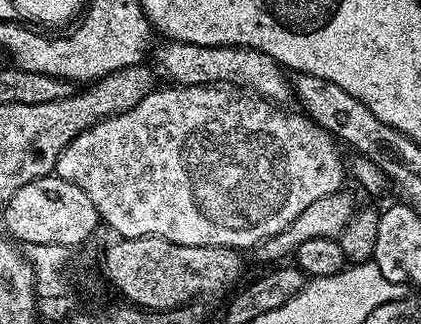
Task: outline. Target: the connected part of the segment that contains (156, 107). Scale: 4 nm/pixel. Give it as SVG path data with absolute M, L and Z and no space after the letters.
M188 84L186 86L156 87L133 110L125 110L116 116L107 116L97 121L91 128L86 128L81 134L73 138L61 150L55 163L54 175L62 180L73 182L91 196L93 206L99 212L99 219L104 225L108 224L116 233L116 237L132 240L142 236L156 236L181 246L217 246L218 248L233 248L236 250L254 249L265 238L273 234L281 234L301 210L306 210L317 198L325 198L325 194L340 191L343 180L343 164L331 145L332 137L306 115L290 116L287 112L278 112L276 105L270 100L260 98L255 94L242 96L242 91L232 90L219 84Z

